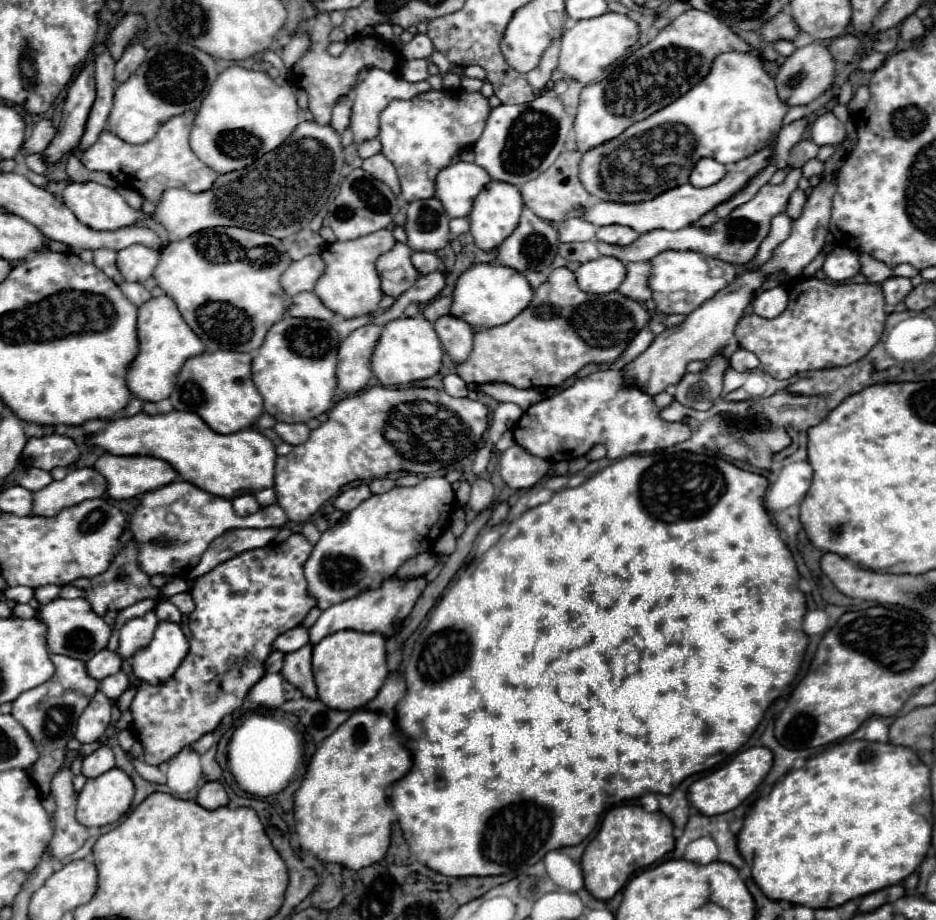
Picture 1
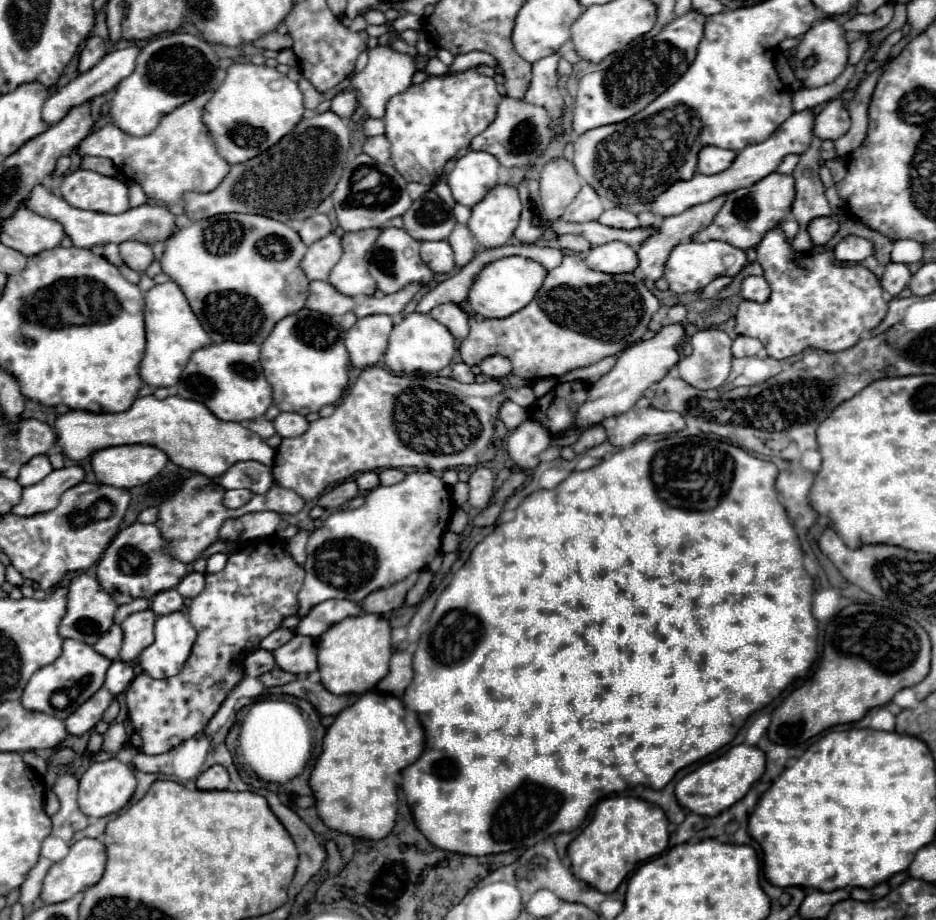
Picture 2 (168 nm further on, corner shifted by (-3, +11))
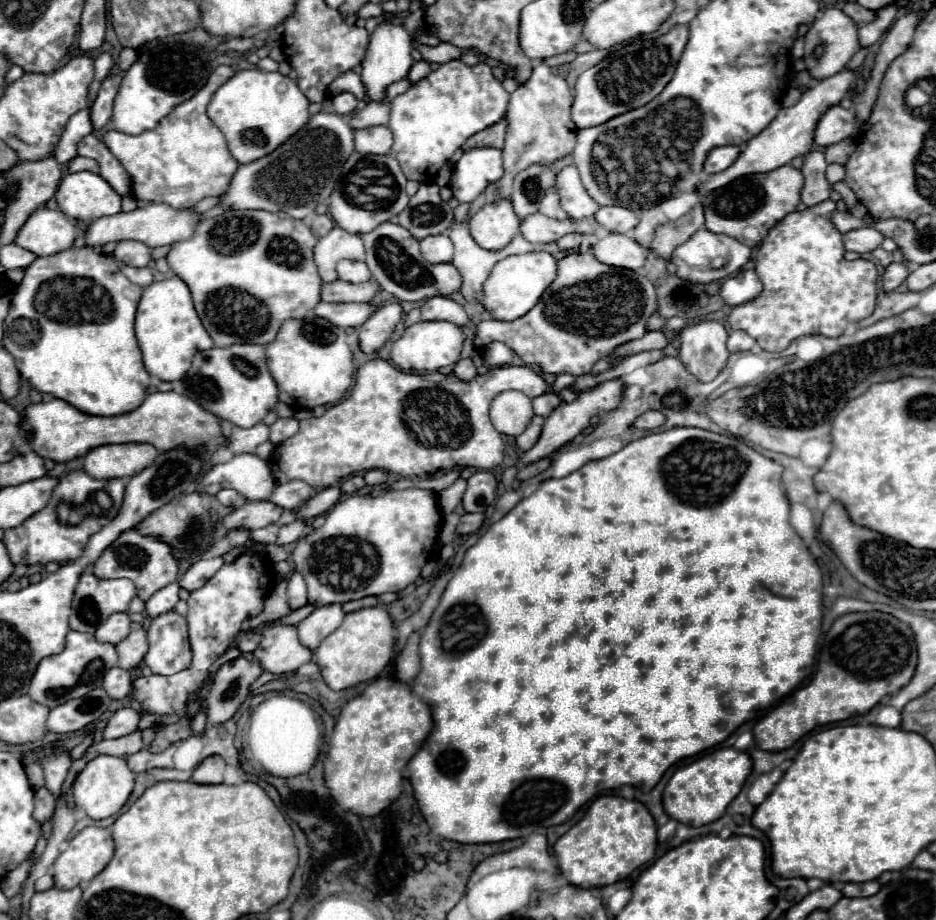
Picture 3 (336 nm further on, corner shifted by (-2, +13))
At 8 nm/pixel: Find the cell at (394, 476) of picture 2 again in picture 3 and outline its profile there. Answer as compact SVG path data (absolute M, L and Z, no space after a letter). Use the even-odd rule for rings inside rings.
M369 470L369 472L363 474L363 480L365 480L367 486L379 486L387 480L387 474L381 472L381 470Z

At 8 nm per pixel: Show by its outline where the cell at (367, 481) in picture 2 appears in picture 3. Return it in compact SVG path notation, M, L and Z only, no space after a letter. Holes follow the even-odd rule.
M351 476L351 478L347 478L347 480L339 486L339 490L341 490L343 494L355 494L355 492L359 492L363 486L365 486L365 482L363 482L361 476Z

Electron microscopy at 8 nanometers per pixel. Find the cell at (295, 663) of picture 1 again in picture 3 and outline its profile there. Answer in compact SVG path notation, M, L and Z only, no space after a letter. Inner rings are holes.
M273 622L261 630L263 638L255 648L255 658L261 668L271 674L295 672L301 664L309 662L313 652L305 648L297 638L297 626Z

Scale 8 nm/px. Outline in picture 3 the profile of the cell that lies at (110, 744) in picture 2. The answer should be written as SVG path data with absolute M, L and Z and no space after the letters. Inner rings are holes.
M133 708L117 710L111 716L111 720L107 722L103 738L121 738L121 736L127 736L127 734L135 732L137 726L139 726L139 718L141 718L141 714Z

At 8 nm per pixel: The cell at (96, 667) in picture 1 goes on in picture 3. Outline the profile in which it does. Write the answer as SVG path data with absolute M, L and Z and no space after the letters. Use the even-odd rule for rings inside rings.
M125 612L121 614L111 614L105 624L101 624L95 632L95 638L99 642L109 642L109 644L119 644L127 632L131 632L131 620Z

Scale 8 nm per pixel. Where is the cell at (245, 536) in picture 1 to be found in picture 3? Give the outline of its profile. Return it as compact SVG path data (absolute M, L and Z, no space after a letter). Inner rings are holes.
M255 500L255 502L245 502L241 508L235 508L231 514L223 518L223 526L227 530L231 528L263 528L269 524L275 524L281 516L283 508L277 504L271 504L269 500Z

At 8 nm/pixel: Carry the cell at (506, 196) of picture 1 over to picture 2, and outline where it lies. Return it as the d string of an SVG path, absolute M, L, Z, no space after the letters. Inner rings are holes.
M496 184L484 200L472 206L468 230L474 234L478 244L486 248L498 248L512 240L514 228L520 220L520 198L518 190L508 184Z

